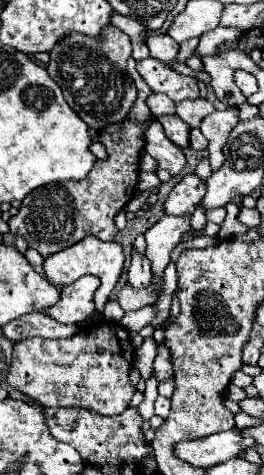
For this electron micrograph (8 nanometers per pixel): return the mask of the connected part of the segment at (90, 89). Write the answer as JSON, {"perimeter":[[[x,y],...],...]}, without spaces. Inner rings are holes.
{"perimeter":[[[107,26],[99,38],[89,38],[83,34],[67,36],[49,54],[49,76],[61,86],[65,100],[89,128],[101,130],[105,124],[117,124],[133,108],[137,100],[137,88],[127,72],[131,40],[119,28]]]}

